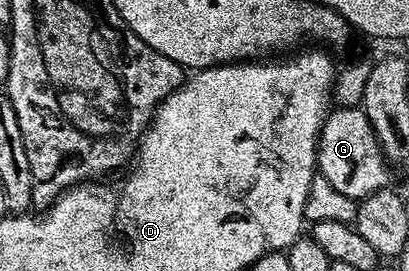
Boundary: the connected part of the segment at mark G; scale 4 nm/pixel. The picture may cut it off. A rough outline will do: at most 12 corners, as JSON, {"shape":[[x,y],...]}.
{"shape":[[365,111],[326,114],[317,170],[360,201],[391,170]]}

